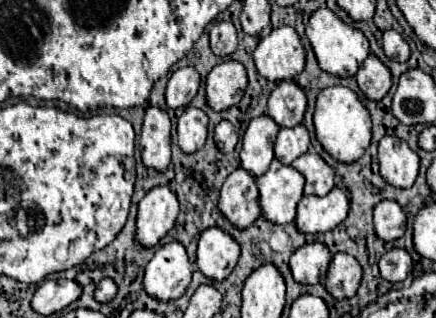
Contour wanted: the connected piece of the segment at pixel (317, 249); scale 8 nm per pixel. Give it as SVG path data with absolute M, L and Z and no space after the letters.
M309 243L291 255L289 269L297 283L315 285L325 279L329 261L331 261L331 253L327 253L325 245Z

